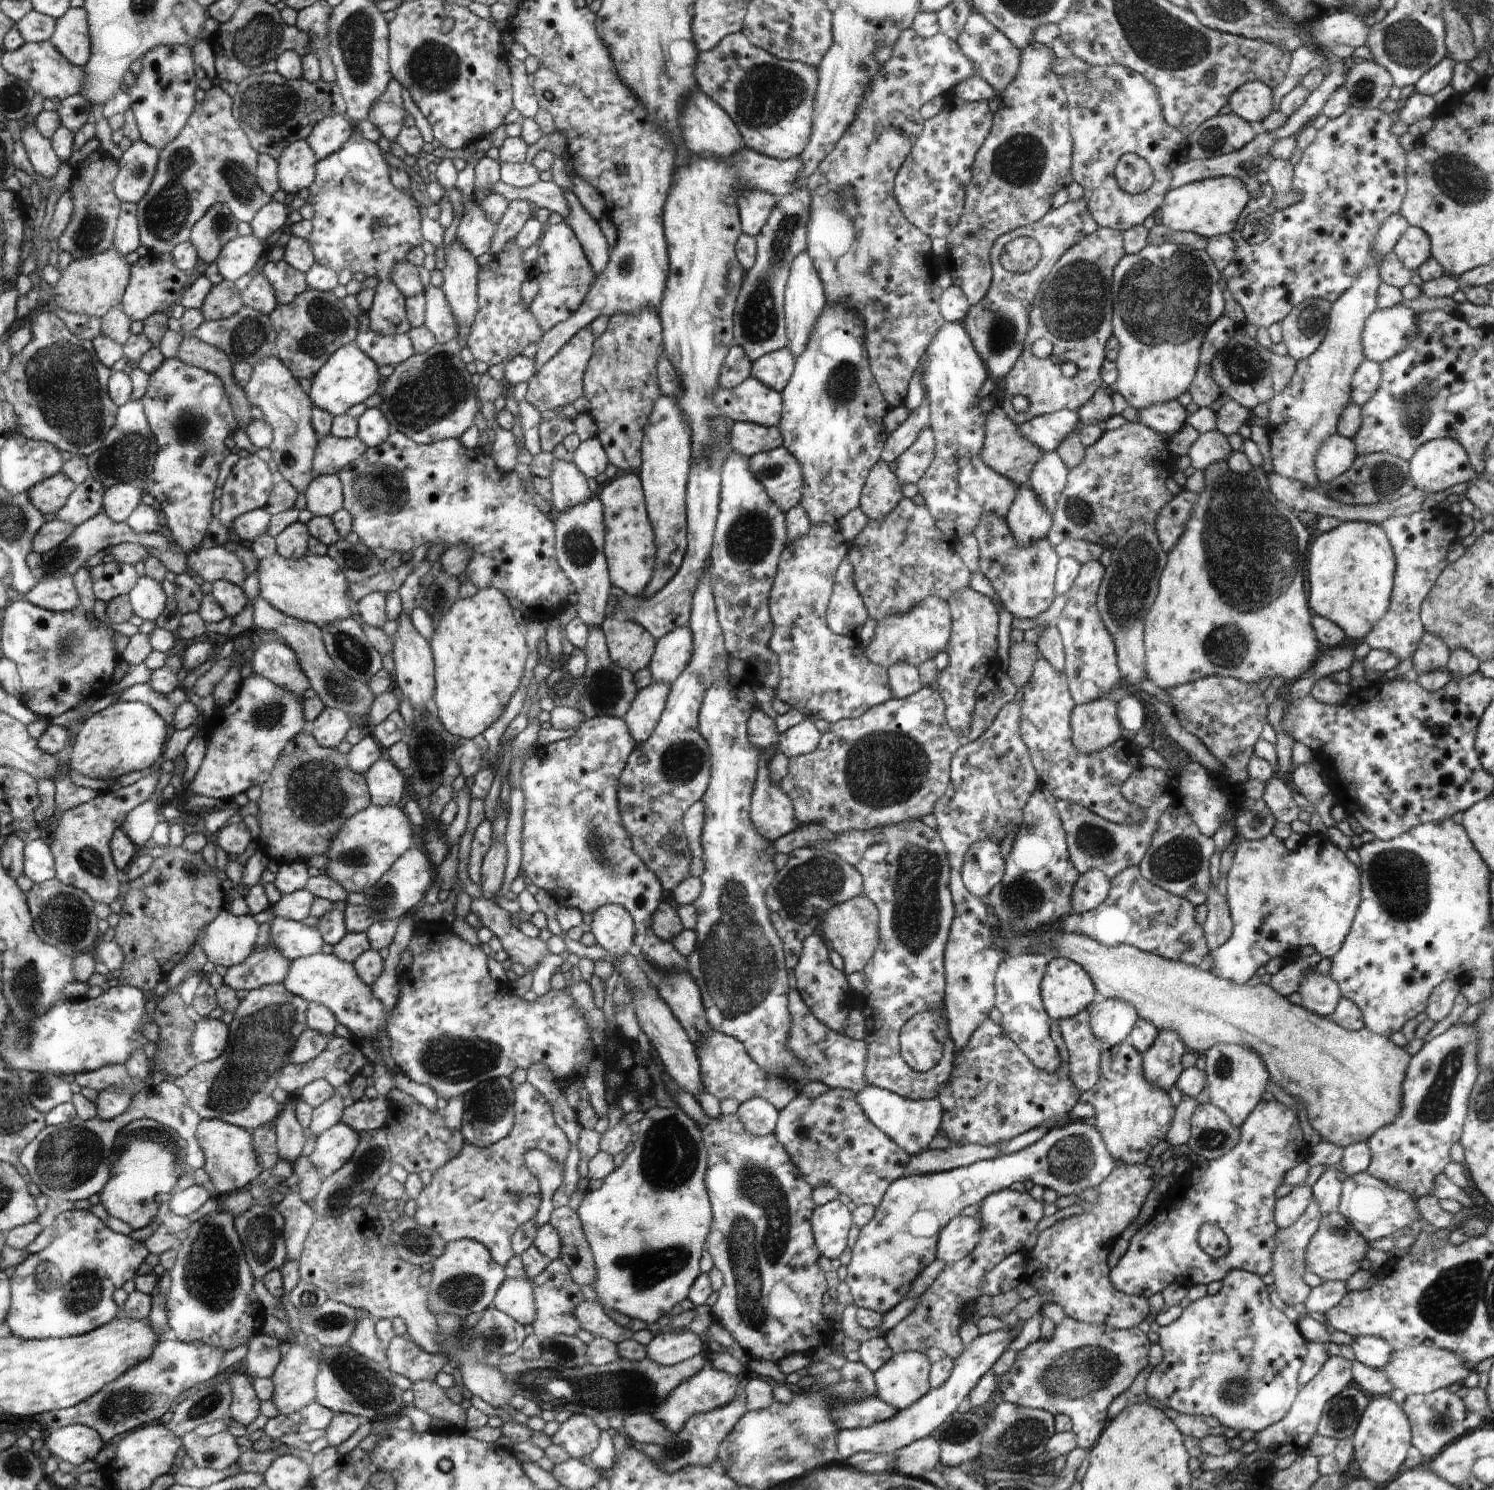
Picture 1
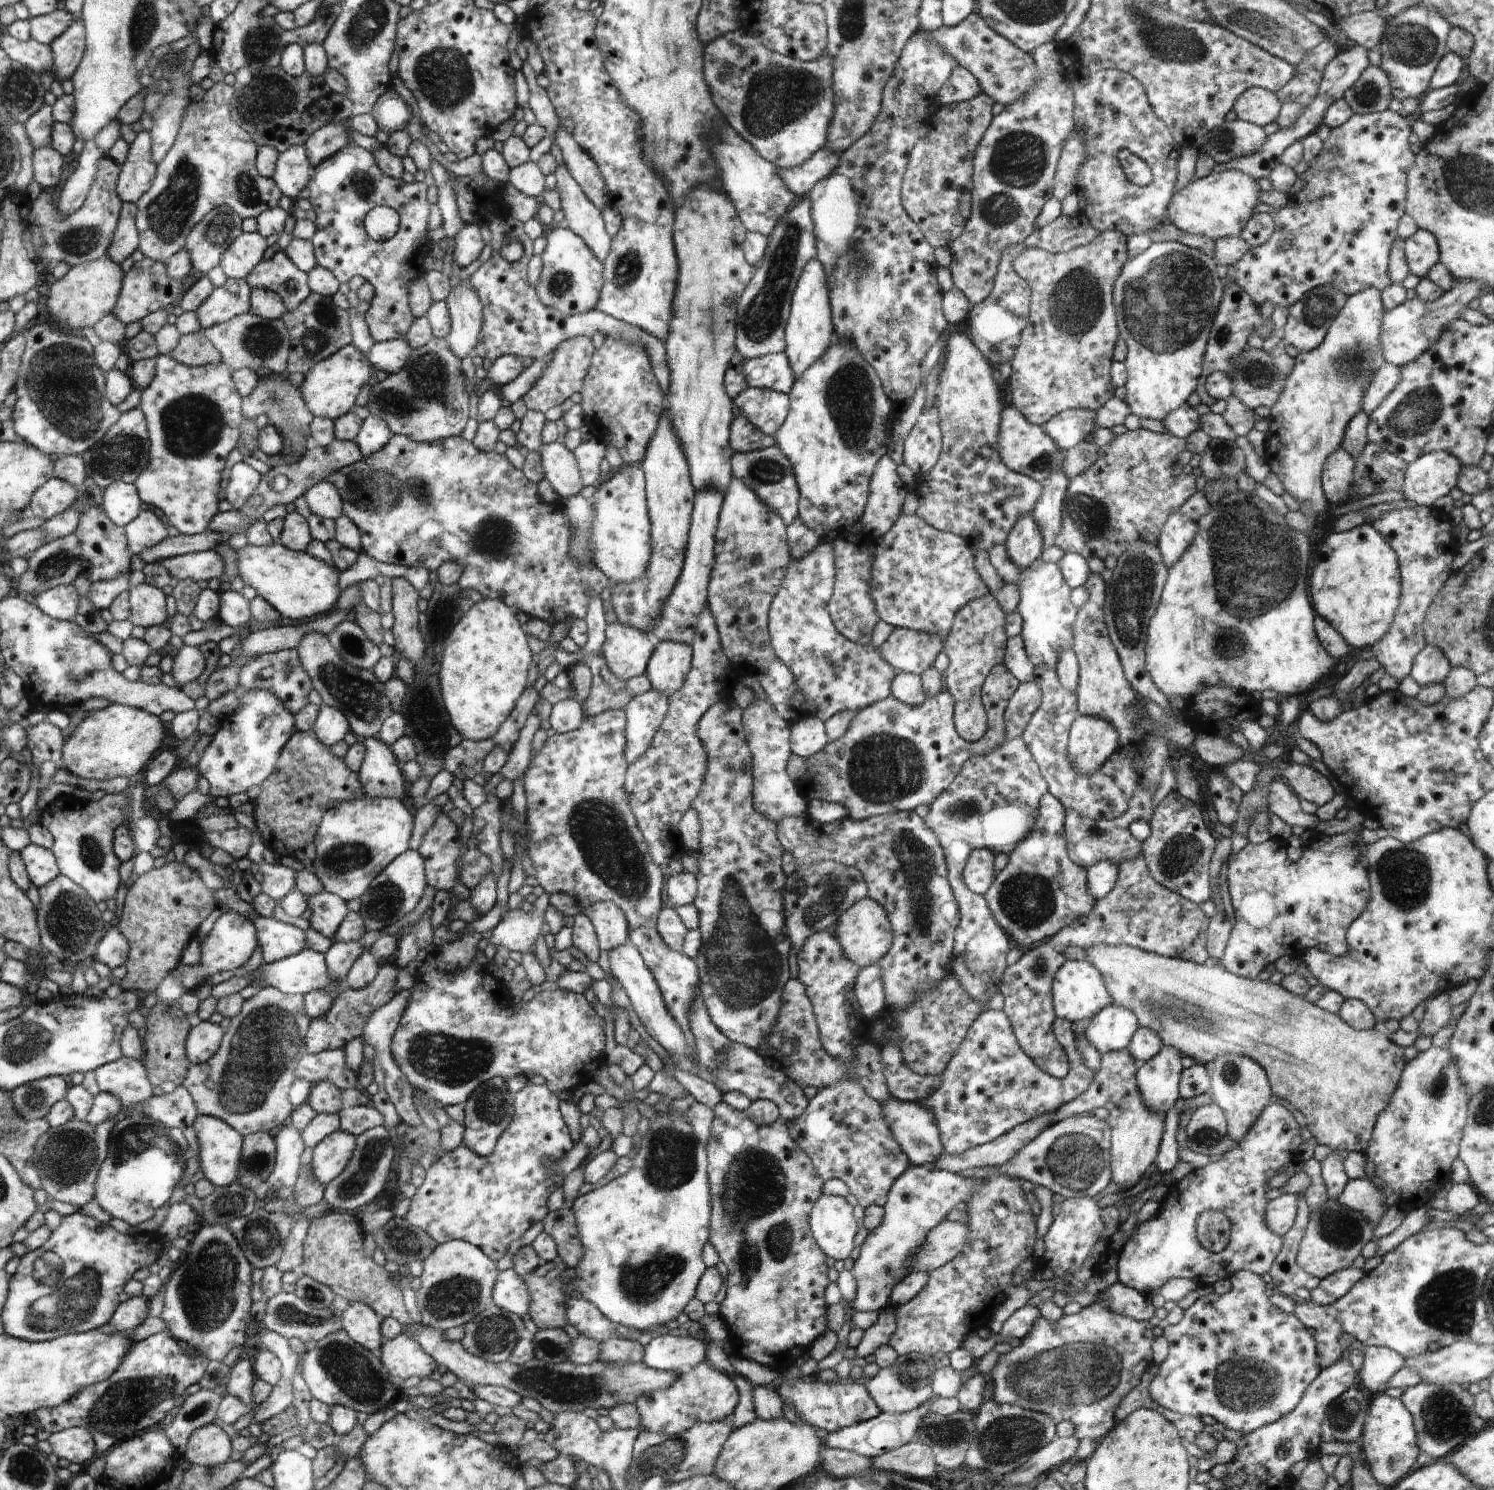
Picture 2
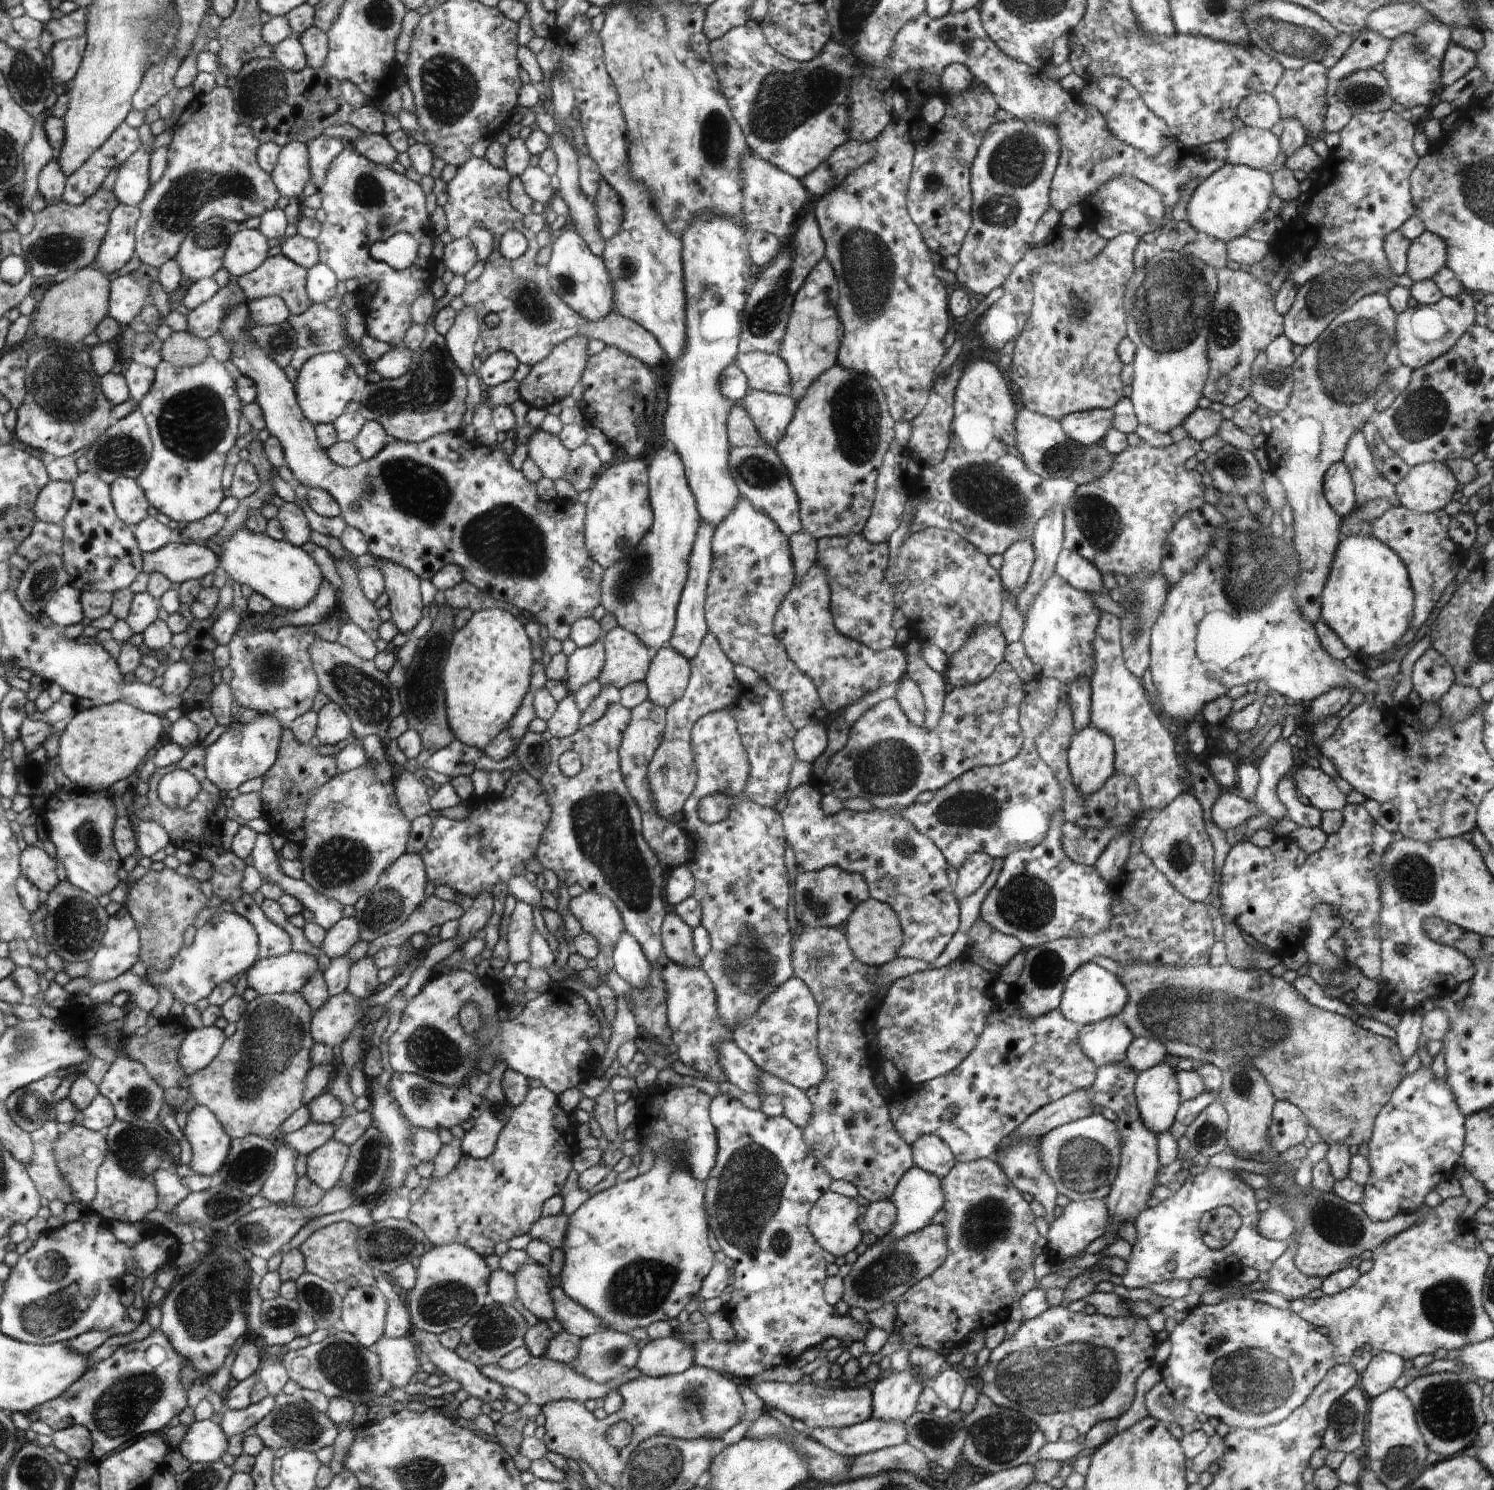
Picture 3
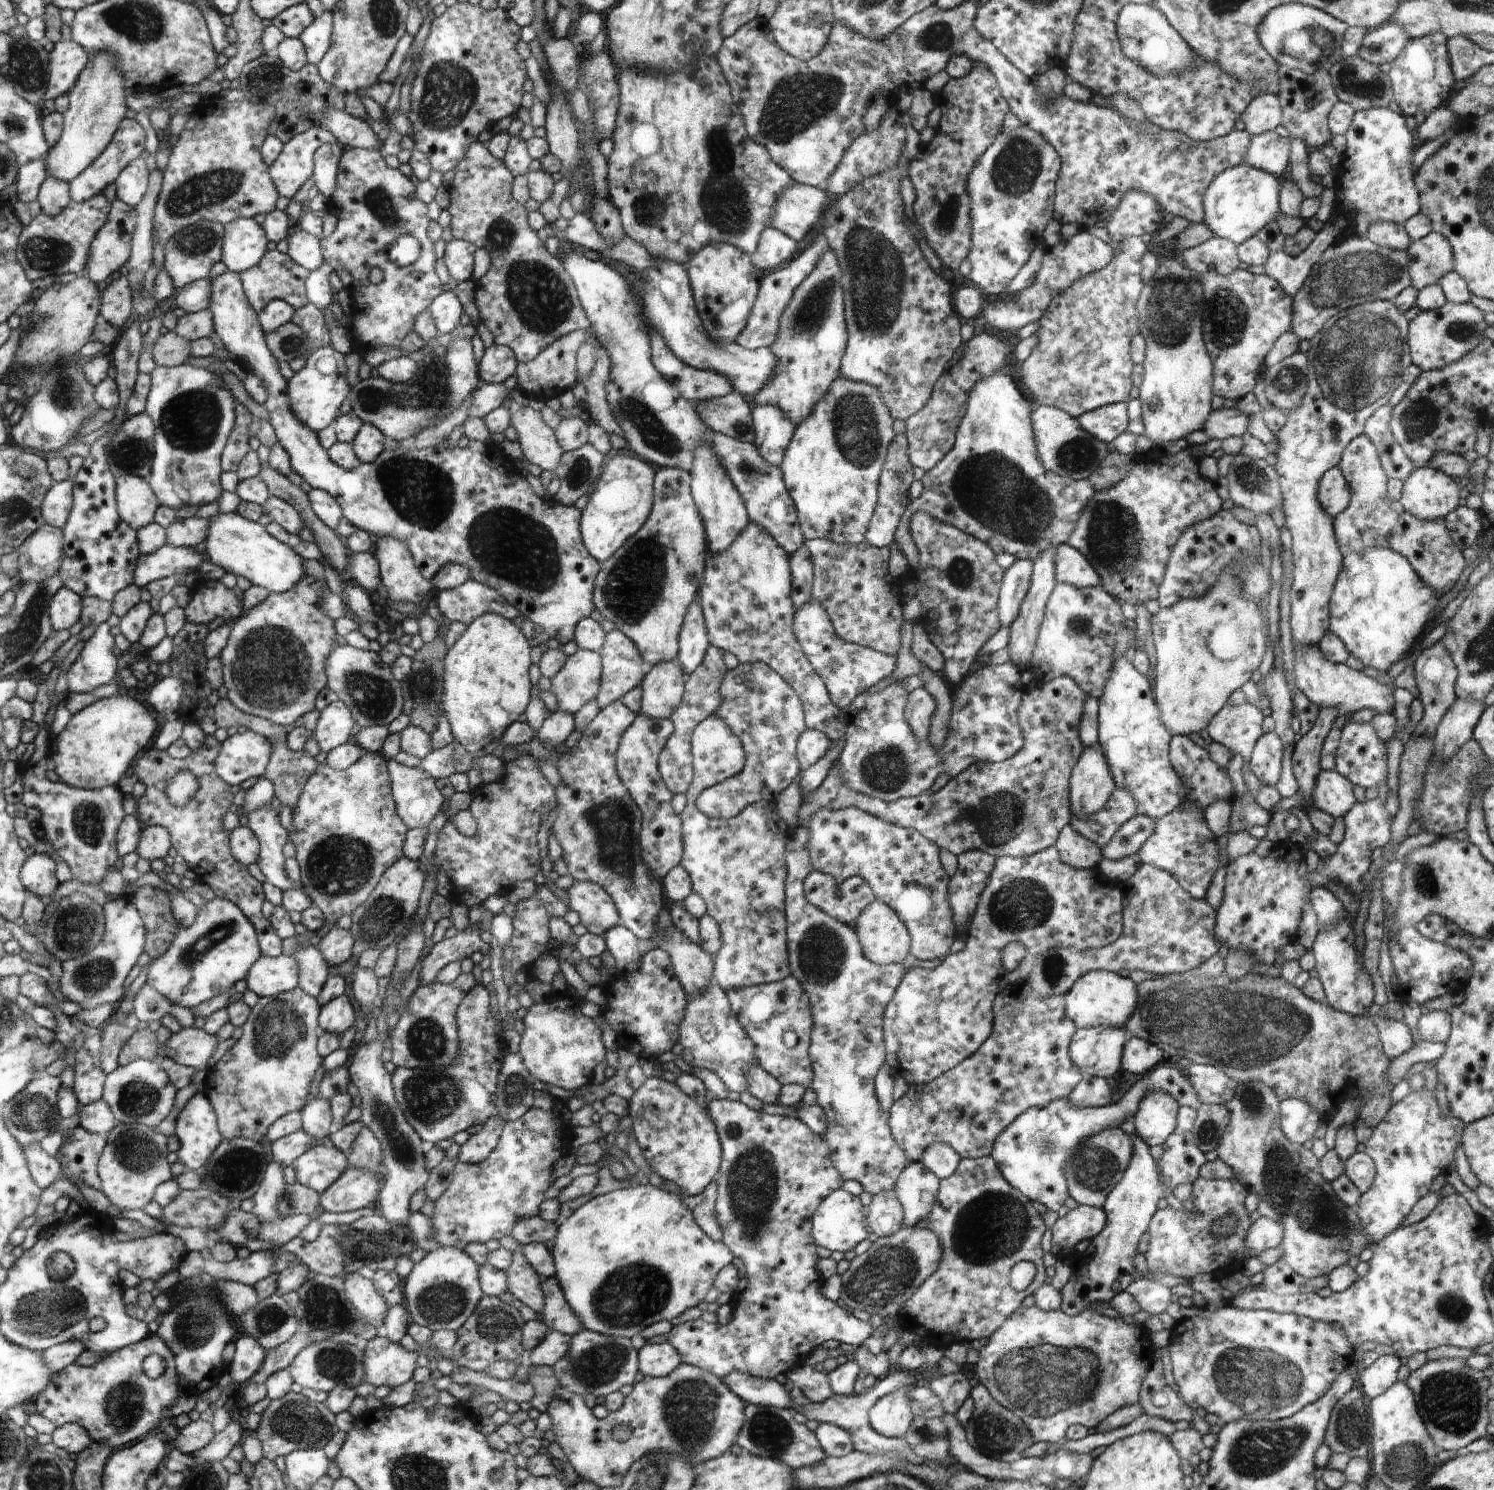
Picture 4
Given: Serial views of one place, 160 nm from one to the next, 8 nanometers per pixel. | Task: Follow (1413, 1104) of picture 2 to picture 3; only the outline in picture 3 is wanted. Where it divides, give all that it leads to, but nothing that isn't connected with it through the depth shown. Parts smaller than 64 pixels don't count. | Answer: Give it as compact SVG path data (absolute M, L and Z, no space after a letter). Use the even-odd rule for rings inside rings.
M1420 1066L1416 1072L1402 1078L1387 1104L1376 1116L1368 1147L1371 1172L1364 1187L1362 1209L1370 1220L1388 1221L1401 1213L1414 1212L1425 1204L1426 1196L1439 1183L1454 1178L1456 1168L1463 1166L1461 1153L1465 1142L1466 1116L1460 1112L1454 1094L1445 1078L1437 1078L1430 1066Z

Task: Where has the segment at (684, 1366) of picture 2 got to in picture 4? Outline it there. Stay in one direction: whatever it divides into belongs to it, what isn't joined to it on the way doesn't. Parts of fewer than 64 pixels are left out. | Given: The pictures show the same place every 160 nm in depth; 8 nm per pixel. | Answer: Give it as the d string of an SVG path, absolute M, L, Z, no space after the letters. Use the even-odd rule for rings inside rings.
M647 1342L637 1351L639 1370L645 1376L668 1376L681 1362L678 1351L670 1344Z

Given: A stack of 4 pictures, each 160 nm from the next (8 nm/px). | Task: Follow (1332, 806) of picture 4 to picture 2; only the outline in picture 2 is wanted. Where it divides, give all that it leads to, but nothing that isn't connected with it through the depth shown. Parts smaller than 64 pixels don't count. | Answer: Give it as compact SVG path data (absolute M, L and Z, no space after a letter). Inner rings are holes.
M1309 765L1288 766L1282 772L1282 779L1288 781L1289 787L1297 798L1323 806L1336 797L1329 778L1326 778Z

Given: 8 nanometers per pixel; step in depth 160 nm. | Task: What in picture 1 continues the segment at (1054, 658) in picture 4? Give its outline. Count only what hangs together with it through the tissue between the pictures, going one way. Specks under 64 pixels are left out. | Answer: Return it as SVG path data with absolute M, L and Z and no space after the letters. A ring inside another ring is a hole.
M984 514L972 535L976 538L980 552L979 572L992 584L1000 598L1000 607L1018 619L1036 619L1041 613L1049 613L1055 600L1054 580L1059 557L1048 538L1020 546L1008 522L996 514Z

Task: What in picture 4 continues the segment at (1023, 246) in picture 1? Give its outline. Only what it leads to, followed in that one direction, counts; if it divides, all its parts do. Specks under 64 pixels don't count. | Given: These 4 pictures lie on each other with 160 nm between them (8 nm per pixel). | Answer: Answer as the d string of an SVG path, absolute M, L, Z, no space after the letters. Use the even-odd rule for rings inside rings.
M1128 237L1121 243L1120 254L1112 257L1108 266L1080 277L1068 290L1056 295L1047 311L1039 318L1041 326L1034 333L1038 337L1038 345L1020 364L1019 370L1021 384L1030 388L1038 406L1061 408L1077 419L1080 415L1101 406L1126 403L1130 400L1130 389L1133 387L1130 376L1134 368L1131 340L1139 332L1136 303L1143 291L1141 262L1147 251L1140 237Z

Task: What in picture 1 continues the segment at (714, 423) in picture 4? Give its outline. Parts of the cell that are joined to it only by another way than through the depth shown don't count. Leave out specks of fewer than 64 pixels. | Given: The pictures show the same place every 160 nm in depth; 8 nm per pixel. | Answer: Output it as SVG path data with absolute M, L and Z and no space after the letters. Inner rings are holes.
M729 422L728 430L731 451L740 452L748 459L783 446L779 426L766 427L748 422Z

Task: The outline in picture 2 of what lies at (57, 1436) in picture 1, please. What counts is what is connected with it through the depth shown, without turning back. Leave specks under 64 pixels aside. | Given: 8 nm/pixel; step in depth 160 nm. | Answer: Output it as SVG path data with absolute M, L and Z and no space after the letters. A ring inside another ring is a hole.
M82 1427L52 1433L47 1440L52 1446L53 1453L58 1458L66 1458L68 1462L81 1465L96 1454L95 1440L92 1440L91 1432Z

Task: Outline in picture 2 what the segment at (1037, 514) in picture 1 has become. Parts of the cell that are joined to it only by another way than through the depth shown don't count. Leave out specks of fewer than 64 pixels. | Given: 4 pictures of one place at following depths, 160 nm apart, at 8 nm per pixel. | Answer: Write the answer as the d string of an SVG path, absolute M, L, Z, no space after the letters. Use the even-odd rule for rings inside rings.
M1022 515L1011 528L1005 542L1009 559L1021 569L1028 568L1042 554L1043 538L1034 517Z

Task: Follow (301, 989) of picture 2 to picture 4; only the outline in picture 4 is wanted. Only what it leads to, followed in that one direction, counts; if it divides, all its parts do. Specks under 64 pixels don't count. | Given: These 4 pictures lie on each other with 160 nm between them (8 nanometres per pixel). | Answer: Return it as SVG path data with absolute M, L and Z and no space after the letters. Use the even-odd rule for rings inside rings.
M262 956L246 976L247 989L259 997L280 995L299 986L299 972L294 956Z

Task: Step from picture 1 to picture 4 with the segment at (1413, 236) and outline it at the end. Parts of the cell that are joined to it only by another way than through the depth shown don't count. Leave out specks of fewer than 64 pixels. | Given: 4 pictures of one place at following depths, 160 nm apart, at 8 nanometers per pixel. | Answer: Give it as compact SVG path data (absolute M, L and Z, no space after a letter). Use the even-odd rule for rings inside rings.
M1431 231L1420 240L1412 240L1406 252L1409 256L1411 286L1417 291L1428 285L1435 285L1453 270L1452 247L1440 233Z

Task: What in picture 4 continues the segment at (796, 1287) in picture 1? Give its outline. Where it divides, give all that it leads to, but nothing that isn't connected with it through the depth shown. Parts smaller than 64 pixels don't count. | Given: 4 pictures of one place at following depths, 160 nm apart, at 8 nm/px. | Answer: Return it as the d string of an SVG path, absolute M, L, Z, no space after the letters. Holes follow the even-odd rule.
M716 1099L706 1100L708 1112L711 1115L711 1119L715 1123L715 1127L718 1129L719 1140L722 1144L722 1164L719 1168L718 1180L718 1194L715 1202L715 1216L717 1223L721 1227L722 1242L728 1245L728 1248L744 1262L745 1279L747 1281L746 1288L739 1292L739 1297L733 1302L733 1315L729 1322L726 1324L704 1324L702 1319L696 1319L693 1321L686 1321L675 1325L672 1330L667 1334L668 1342L678 1351L681 1362L689 1365L694 1365L703 1368L708 1373L716 1376L727 1375L732 1371L740 1371L741 1373L748 1373L749 1375L760 1377L763 1379L778 1379L778 1374L787 1374L796 1366L800 1364L800 1358L804 1360L814 1348L818 1348L822 1342L826 1340L838 1340L838 1342L845 1342L850 1346L856 1346L856 1348L862 1346L862 1343L870 1338L874 1332L873 1326L869 1322L859 1321L852 1312L849 1312L845 1307L836 1305L835 1302L828 1300L820 1290L823 1283L823 1279L819 1270L816 1270L816 1262L818 1262L818 1248L816 1244L812 1242L815 1238L812 1238L814 1234L811 1224L816 1208L819 1204L836 1189L842 1189L844 1184L844 1176L837 1171L837 1168L831 1160L831 1153L829 1152L829 1146L827 1142L820 1136L819 1133L814 1132L811 1128L808 1128L804 1121L794 1117L785 1117L782 1115L769 1115L762 1111L755 1111L748 1107L745 1103L740 1101L733 1101L730 1099Z

